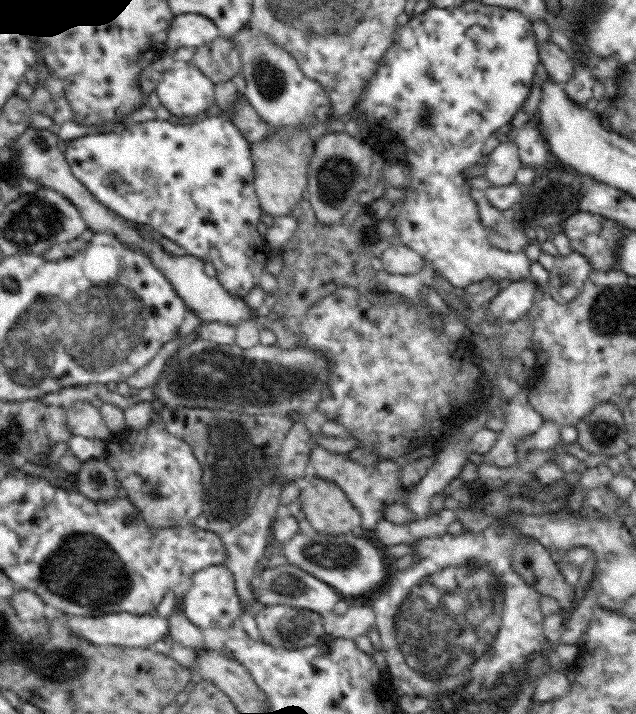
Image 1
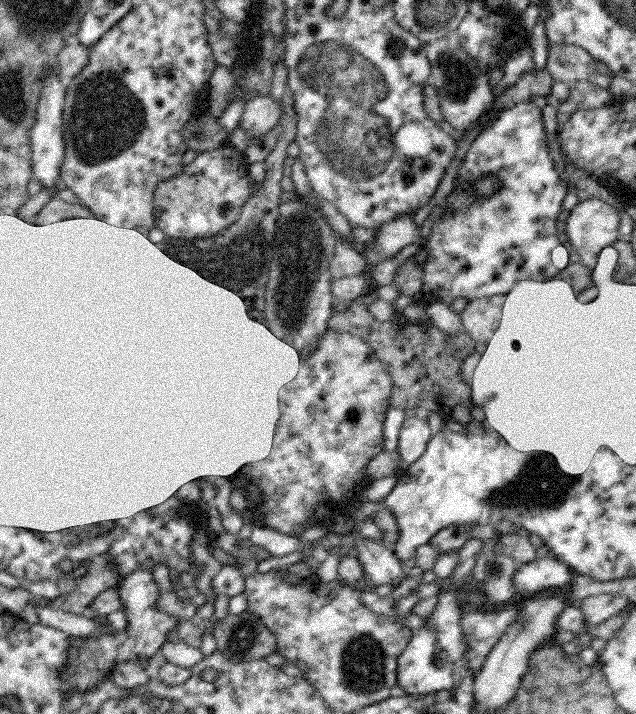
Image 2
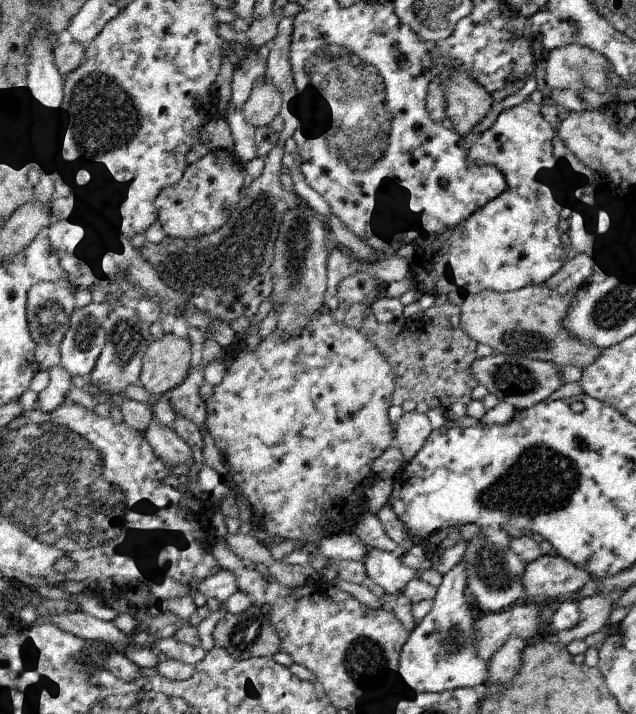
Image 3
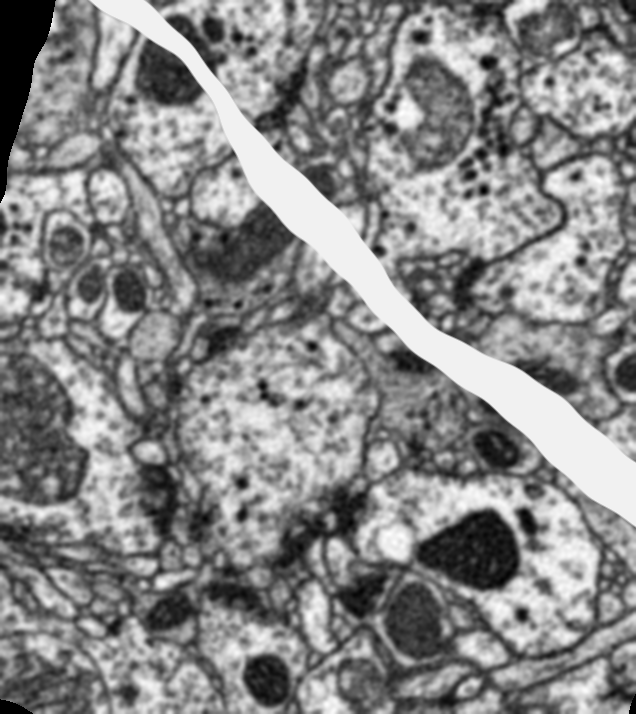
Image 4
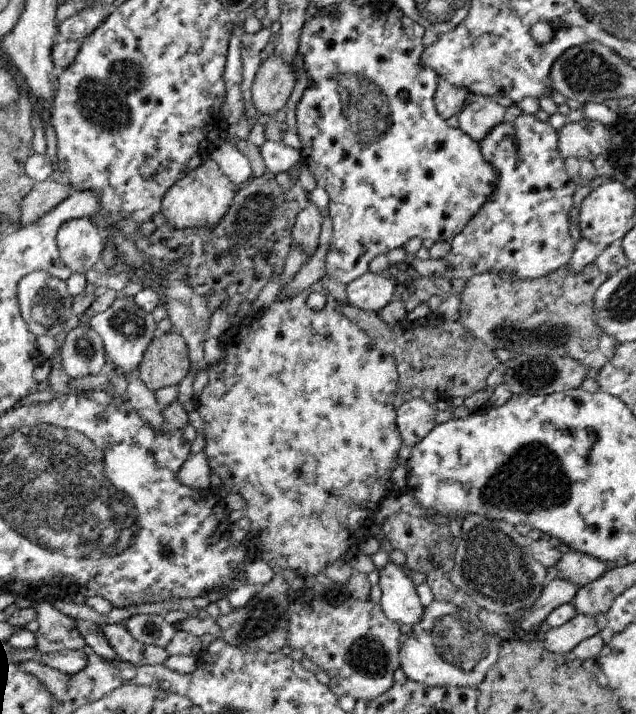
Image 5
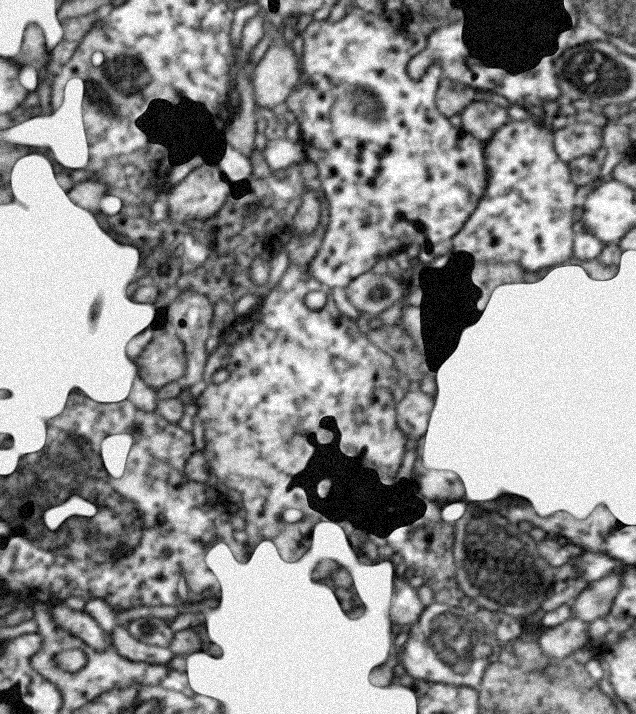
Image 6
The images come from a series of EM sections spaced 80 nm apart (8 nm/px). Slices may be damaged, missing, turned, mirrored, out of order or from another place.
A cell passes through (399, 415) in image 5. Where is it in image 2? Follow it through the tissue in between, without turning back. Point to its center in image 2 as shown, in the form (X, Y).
(415, 434)

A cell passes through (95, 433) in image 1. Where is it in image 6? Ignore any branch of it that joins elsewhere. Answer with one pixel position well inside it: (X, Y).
(278, 74)

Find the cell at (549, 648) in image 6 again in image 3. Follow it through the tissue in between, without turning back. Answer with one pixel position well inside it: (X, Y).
(594, 610)

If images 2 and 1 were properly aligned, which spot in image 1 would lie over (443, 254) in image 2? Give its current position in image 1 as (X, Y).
(213, 234)

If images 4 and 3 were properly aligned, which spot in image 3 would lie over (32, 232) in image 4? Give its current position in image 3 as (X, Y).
(12, 308)

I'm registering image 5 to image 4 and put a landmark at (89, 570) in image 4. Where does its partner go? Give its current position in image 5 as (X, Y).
(163, 609)

